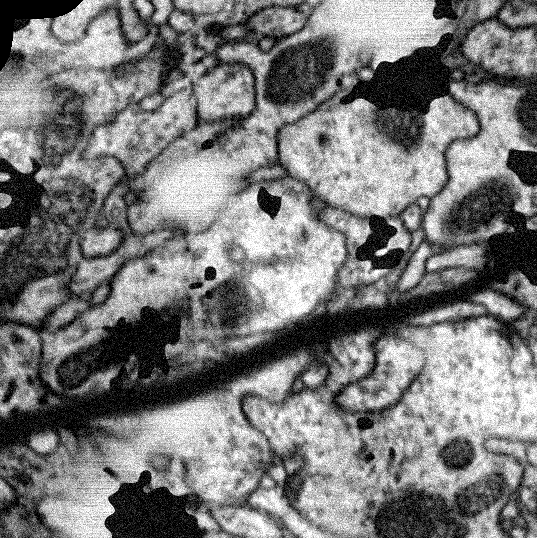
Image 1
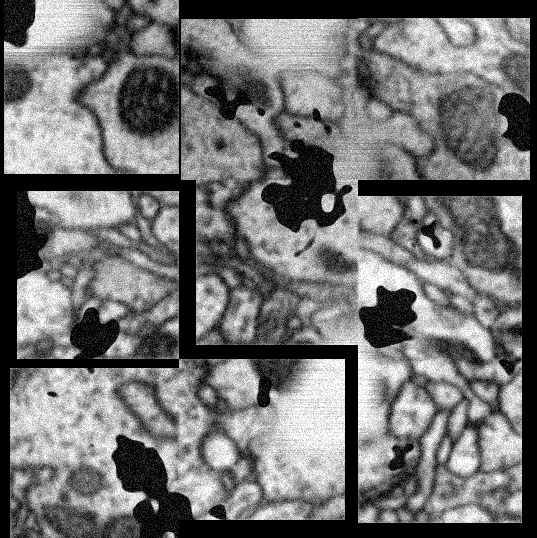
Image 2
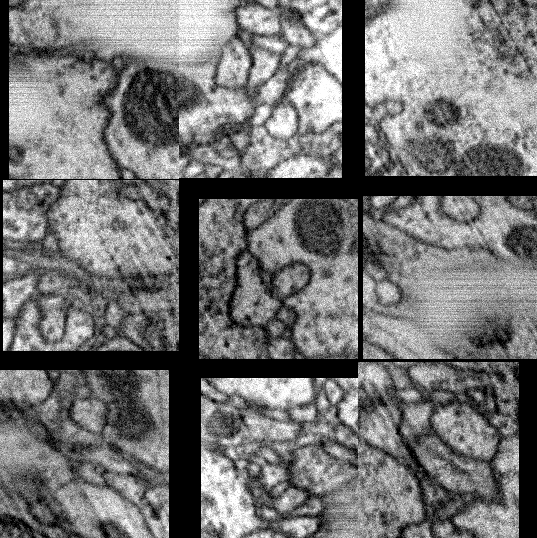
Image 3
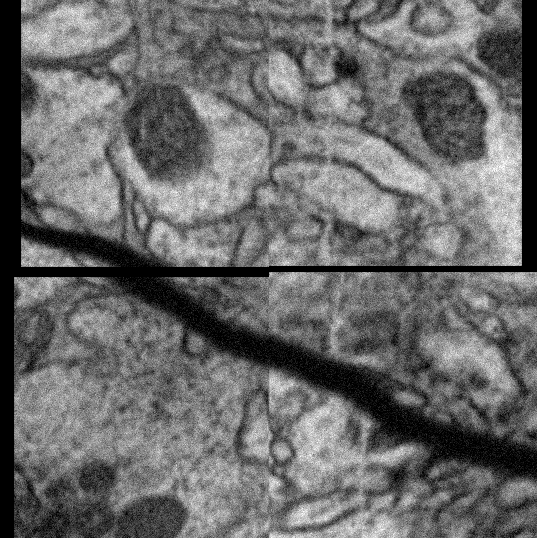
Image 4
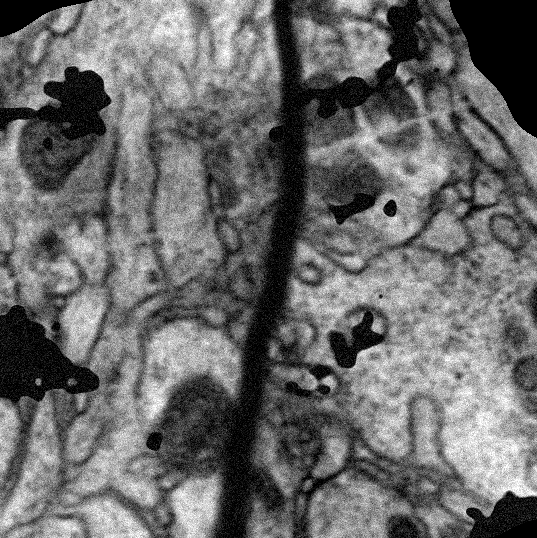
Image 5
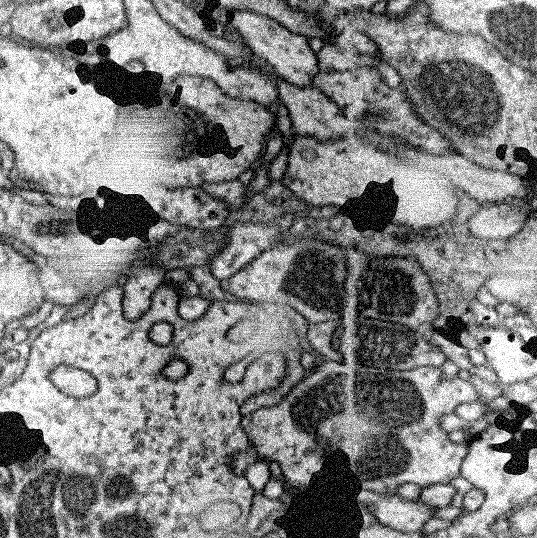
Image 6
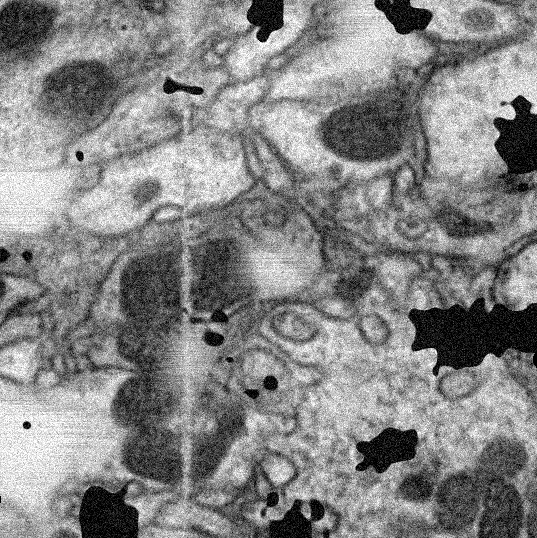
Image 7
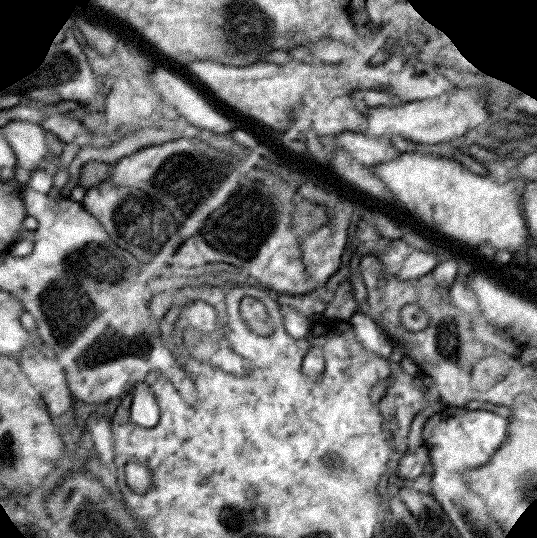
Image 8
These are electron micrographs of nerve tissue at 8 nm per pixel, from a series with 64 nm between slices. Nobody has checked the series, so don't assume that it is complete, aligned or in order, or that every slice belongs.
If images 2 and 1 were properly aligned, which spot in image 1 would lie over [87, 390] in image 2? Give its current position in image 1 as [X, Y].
[451, 361]

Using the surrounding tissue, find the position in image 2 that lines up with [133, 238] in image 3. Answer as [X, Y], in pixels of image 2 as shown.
[326, 233]

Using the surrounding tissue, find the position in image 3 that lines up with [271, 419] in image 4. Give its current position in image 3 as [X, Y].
[277, 288]

